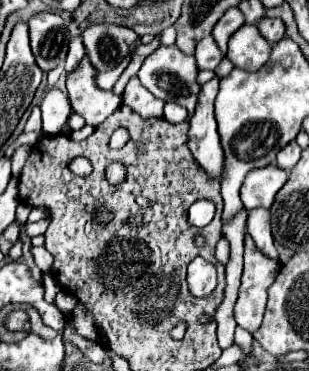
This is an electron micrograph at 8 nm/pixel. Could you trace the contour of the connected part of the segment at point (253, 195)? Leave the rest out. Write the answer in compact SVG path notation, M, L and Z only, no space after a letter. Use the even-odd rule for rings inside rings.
M276 165L268 167L258 167L248 171L242 189L240 189L240 199L246 209L254 207L270 207L276 193L282 189L282 185L288 181L288 175L284 169Z

